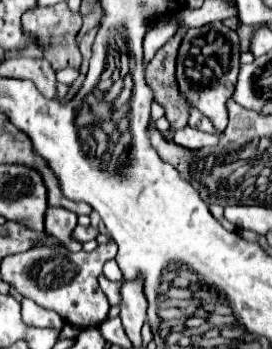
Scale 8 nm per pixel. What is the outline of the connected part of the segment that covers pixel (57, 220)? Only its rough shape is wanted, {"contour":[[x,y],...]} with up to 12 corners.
{"contour":[[49,208],[45,232],[57,236],[70,252],[82,244],[69,238],[77,216],[65,208]]}

